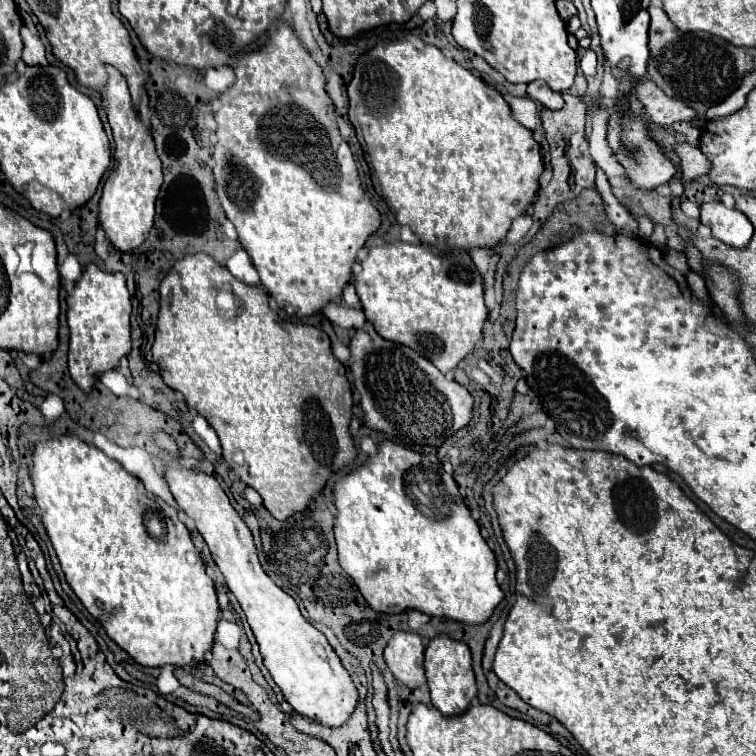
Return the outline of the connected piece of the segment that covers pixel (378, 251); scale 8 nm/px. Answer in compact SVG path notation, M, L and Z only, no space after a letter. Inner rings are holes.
M423 244L375 246L361 262L361 272L355 274L355 290L379 336L427 356L443 374L455 370L481 340L487 320L483 276L467 250L463 250L463 260L461 254L447 254L445 260Z

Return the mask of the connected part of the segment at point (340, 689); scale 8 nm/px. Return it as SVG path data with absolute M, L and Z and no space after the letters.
M153 430L151 440L165 452L167 486L179 508L195 522L195 528L209 546L211 558L225 576L227 588L241 604L245 618L257 638L263 662L277 686L283 690L287 702L295 712L313 718L327 726L341 726L357 704L357 690L349 672L341 666L339 656L329 646L327 638L311 626L299 612L297 602L283 592L261 568L251 530L231 506L225 490L215 476L201 470L183 468L177 442L163 430Z

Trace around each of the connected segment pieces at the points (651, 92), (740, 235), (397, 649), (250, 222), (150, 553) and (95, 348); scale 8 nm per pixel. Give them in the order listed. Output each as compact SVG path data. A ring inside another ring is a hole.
M643 82L643 86L639 86L639 100L651 114L651 120L661 126L671 126L681 120L693 120L697 116L697 112L693 112L683 102L665 96L653 82Z
M719 200L701 204L701 224L711 228L711 234L717 240L733 248L747 246L753 236L753 226L749 218L735 208L727 208Z
M405 630L395 632L385 648L387 668L411 690L425 684L423 652L423 638L415 632Z
M279 22L277 30L273 34L269 34L269 40L263 44L263 48L259 48L255 52L249 52L249 54L243 54L233 70L235 70L235 84L219 94L221 108L215 112L215 120L217 120L217 132L215 132L217 142L215 142L215 150L213 150L213 160L215 160L213 174L215 174L215 184L217 184L215 190L217 190L217 196L223 204L223 210L227 214L227 218L237 228L241 246L247 250L247 254L251 256L253 266L257 268L257 272L261 276L261 284L267 288L269 294L273 294L277 304L287 314L309 316L309 314L321 310L331 298L341 296L343 286L351 278L351 266L353 266L353 260L357 256L357 250L381 226L381 216L379 216L379 210L365 196L365 192L361 188L361 182L359 182L359 172L357 172L355 160L351 156L351 150L339 134L339 128L337 128L337 122L335 122L335 106L333 106L333 100L329 98L329 94L325 90L325 84L327 84L325 70L315 62L311 50L301 42L301 38L297 36L297 32L293 30L291 24Z
M71 434L35 444L31 480L35 486L35 502L41 508L41 522L53 542L67 584L89 614L101 622L109 638L143 666L195 666L203 662L205 652L211 650L213 644L219 604L213 580L207 576L205 564L191 542L189 530L179 520L177 510L147 492L119 462ZM145 512L161 514L167 526L163 538L153 538L147 532L143 522Z
M87 264L73 290L67 294L67 326L69 326L69 372L75 384L89 392L97 374L113 370L131 350L129 334L131 302L121 272L107 272L95 264Z

